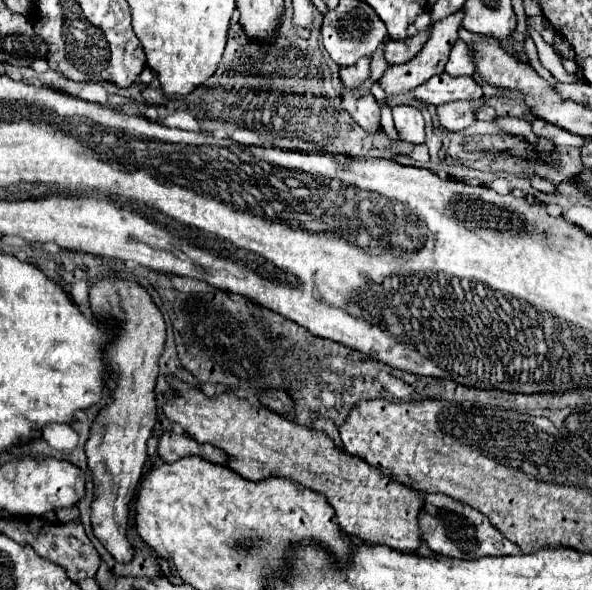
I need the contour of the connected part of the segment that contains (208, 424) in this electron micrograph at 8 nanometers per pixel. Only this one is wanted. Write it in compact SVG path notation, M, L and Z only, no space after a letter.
M177 378L169 382L181 396L163 406L165 416L171 422L181 424L197 442L209 442L229 454L229 468L243 478L259 482L265 480L265 476L289 476L293 482L327 498L335 508L337 522L345 534L371 544L385 544L401 552L415 552L419 548L417 512L421 508L421 496L415 490L391 480L363 458L341 452L325 434L287 420L265 406L253 406L233 392L207 398L199 388L179 382Z

